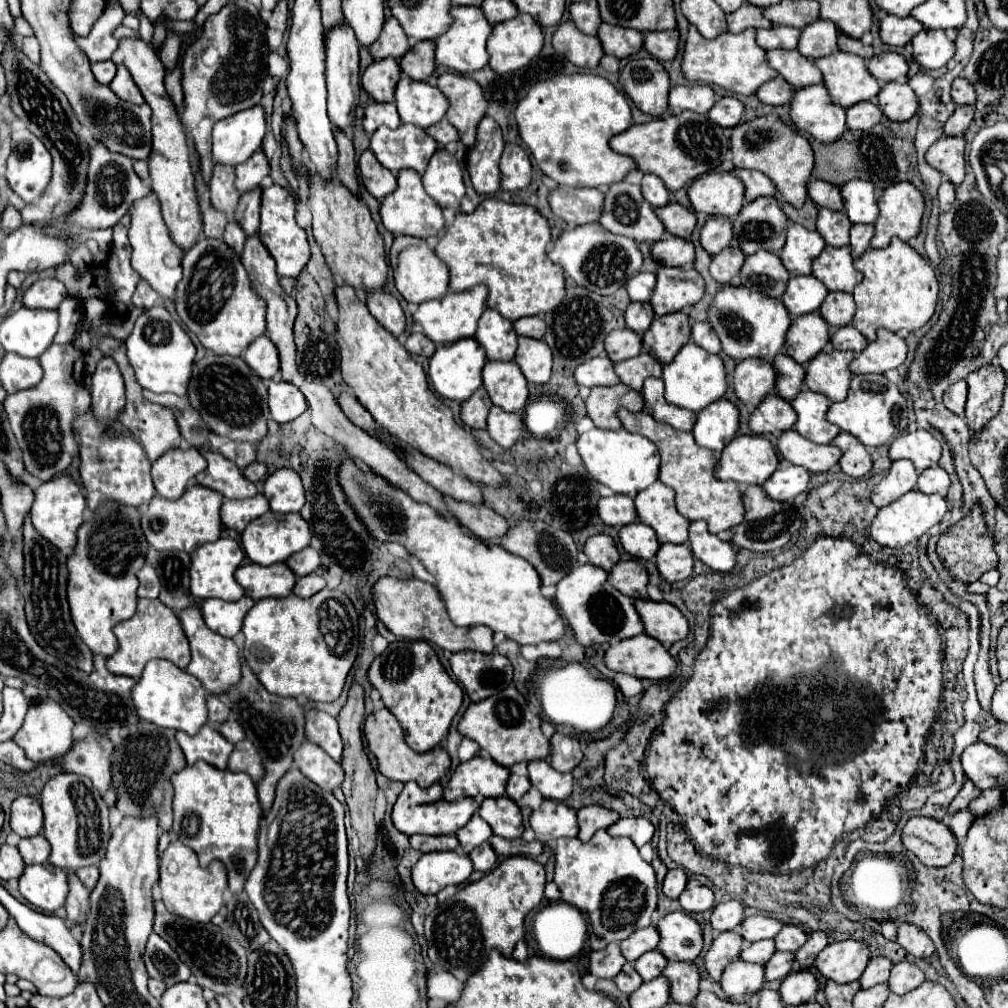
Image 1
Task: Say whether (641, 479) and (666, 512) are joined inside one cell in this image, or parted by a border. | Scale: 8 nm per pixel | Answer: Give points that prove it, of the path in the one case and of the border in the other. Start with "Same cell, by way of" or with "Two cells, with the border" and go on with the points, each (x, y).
Two cells, with the border (634, 497), (635, 495), (638, 495), (642, 490), (647, 490), (650, 486), (653, 486), (654, 482), (659, 481)

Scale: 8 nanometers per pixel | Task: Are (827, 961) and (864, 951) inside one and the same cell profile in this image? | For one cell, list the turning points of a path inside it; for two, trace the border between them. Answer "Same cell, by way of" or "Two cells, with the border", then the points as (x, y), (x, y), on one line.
Same cell, by way of (846, 959)

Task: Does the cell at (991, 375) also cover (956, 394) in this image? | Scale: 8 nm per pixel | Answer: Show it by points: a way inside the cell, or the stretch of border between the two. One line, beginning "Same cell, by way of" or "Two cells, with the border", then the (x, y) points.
Two cells, with the border (965, 379), (965, 381), (968, 383), (968, 397), (966, 402), (965, 417)

